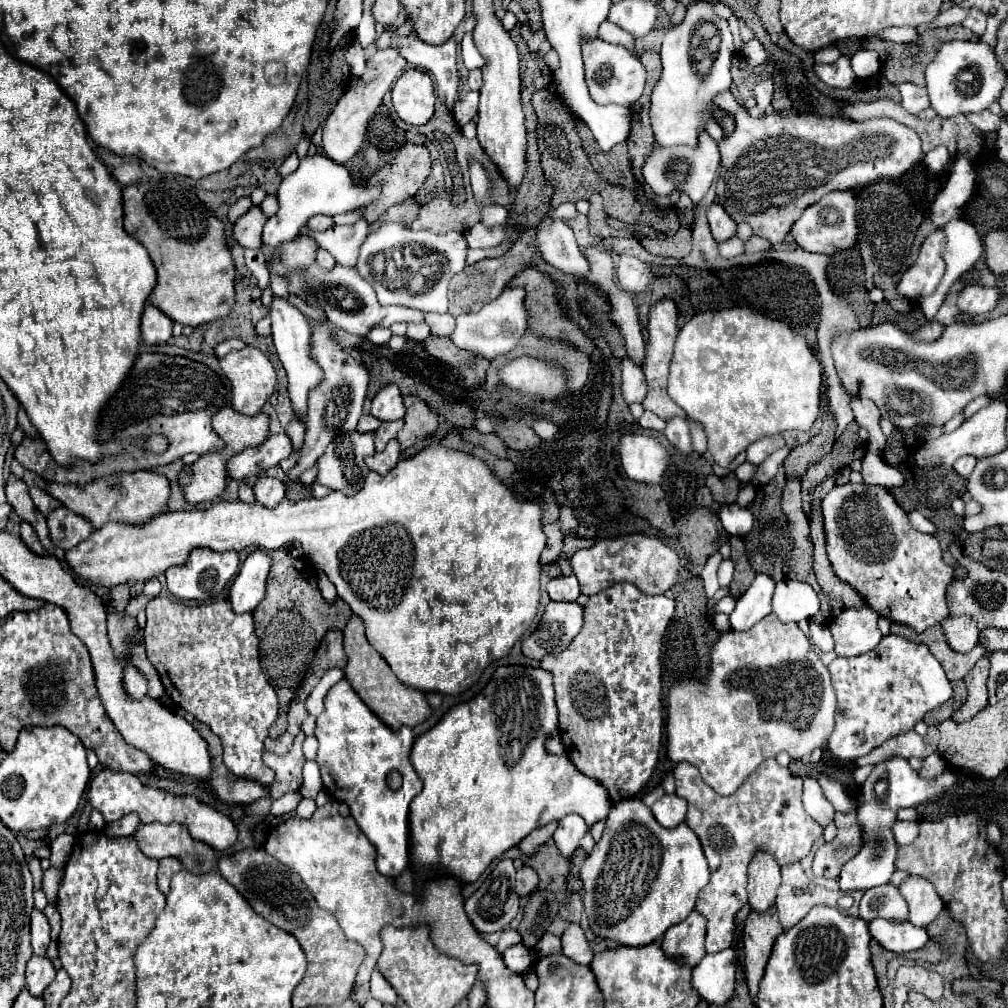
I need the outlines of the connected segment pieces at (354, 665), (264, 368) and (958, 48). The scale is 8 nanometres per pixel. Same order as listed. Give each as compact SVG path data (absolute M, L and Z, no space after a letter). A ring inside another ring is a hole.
M351 616L347 622L345 634L345 652L347 652L347 666L345 666L345 678L351 682L351 686L357 690L359 698L393 730L399 730L401 726L417 726L425 722L431 716L431 706L427 704L427 698L423 694L417 694L417 690L403 686L393 670L389 670L389 664L369 646L365 638L365 626L361 626L361 620L357 616Z
M247 346L239 352L229 352L225 358L219 360L219 366L231 384L231 406L233 406L233 410L237 410L239 414L245 414L245 416L259 414L263 404L271 398L271 394L275 390L275 382L277 382L275 380L275 368L267 360L267 356L261 350Z
M953 40L943 44L925 68L925 88L935 112L939 116L949 118L955 114L981 112L989 108L989 104L995 102L1001 96L1001 90L1005 88L1003 74L1005 72L1001 70L995 52L987 44L983 44L981 40Z

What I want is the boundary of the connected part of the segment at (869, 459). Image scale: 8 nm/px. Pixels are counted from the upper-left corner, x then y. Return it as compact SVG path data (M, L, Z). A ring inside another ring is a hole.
M867 450L865 458L863 458L863 482L865 484L877 484L883 488L893 488L893 486L903 486L903 476L897 468L889 466L879 452Z

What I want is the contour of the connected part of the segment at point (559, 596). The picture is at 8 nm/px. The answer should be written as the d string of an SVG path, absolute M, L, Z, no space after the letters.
M571 574L571 576L551 578L547 584L547 594L551 600L557 600L557 602L575 602L581 592L577 586L577 578L573 578Z

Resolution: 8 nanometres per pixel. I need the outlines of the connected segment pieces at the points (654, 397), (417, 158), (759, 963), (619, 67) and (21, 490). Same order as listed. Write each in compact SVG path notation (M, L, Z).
M661 300L657 306L651 308L649 312L649 324L647 324L647 330L649 330L649 342L645 344L645 362L643 362L643 372L645 372L645 378L647 378L647 386L649 386L649 392L647 392L647 398L643 402L645 410L651 410L655 412L659 418L663 420L671 420L675 416L685 416L685 412L681 410L681 406L677 406L669 394L667 394L667 374L669 374L669 362L671 362L671 354L673 354L673 344L675 344L675 338L679 334L679 328L677 328L677 306L673 300Z
M405 144L405 146L397 152L395 160L389 162L381 172L377 172L377 174L373 176L375 180L369 180L369 184L373 184L373 182L381 184L381 194L379 194L379 198L377 198L375 202L371 202L369 206L363 208L363 218L365 218L369 224L373 224L373 222L379 220L379 216L381 216L387 208L391 208L391 206L399 204L399 202L403 202L403 200L415 196L417 190L423 186L425 178L429 176L429 170L431 170L431 158L429 158L427 148L425 148L425 146L415 146L415 144Z
M775 904L763 914L757 914L755 910L751 910L751 914L745 920L745 928L743 928L745 968L747 968L747 986L753 1000L757 996L759 980L765 972L765 964L769 960L773 942L781 932L783 932L783 926L777 918Z
M597 38L583 46L583 60L585 60L587 88L595 102L599 104L615 102L623 106L633 106L641 98L645 88L645 68L641 66L639 58L631 54L627 48Z
M11 474L9 480L7 480L5 492L7 492L7 500L9 500L9 504L13 506L13 510L17 512L17 516L19 516L21 520L27 520L27 522L33 524L33 528L35 528L35 532L39 534L39 540L41 540L41 544L47 548L47 552L51 552L53 556L57 556L59 560L63 560L63 552L61 552L59 548L53 548L53 550L51 550L53 542L51 542L51 538L49 538L47 520L45 520L45 516L35 508L33 500L31 500L31 496L29 496L27 484L25 484L21 478L17 478L17 476Z

